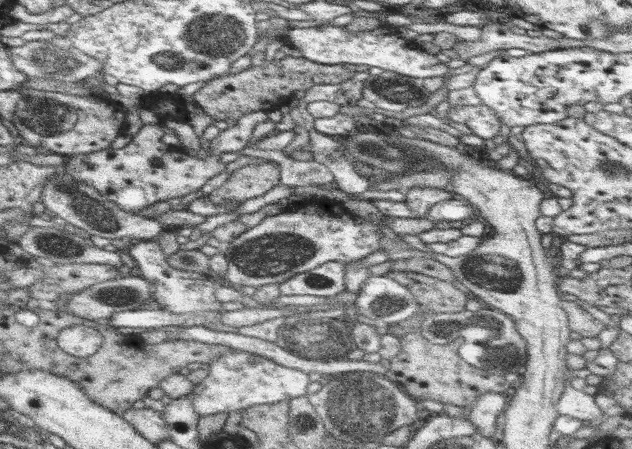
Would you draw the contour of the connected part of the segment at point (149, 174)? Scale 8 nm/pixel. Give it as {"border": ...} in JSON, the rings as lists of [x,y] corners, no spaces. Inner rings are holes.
{"border":[[[256,110],[244,114],[235,125],[219,131],[210,140],[209,147],[202,154],[191,155],[185,151],[171,151],[160,142],[163,129],[160,118],[156,124],[142,125],[131,141],[121,149],[106,148],[94,153],[77,154],[66,158],[67,167],[62,172],[74,181],[81,181],[95,189],[107,201],[111,201],[122,211],[137,214],[155,202],[181,198],[188,193],[196,192],[212,177],[224,171],[219,162],[223,153],[237,152],[251,145],[251,133],[257,122],[267,120],[266,111]]]}

